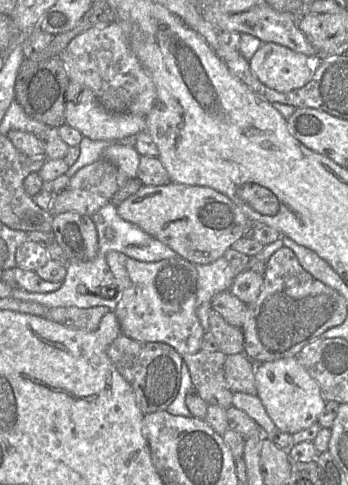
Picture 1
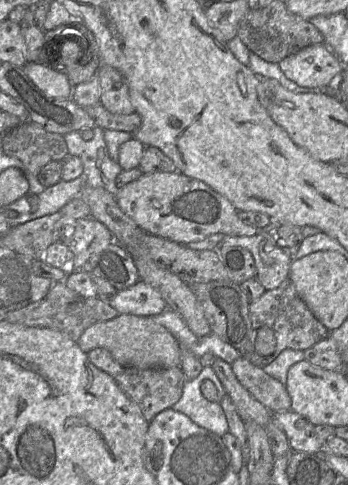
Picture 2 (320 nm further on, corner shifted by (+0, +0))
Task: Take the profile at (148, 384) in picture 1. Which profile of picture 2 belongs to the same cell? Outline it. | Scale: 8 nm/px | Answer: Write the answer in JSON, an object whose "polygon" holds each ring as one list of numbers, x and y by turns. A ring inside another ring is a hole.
{"polygon":[[105,348,92,349,87,355,93,365,108,373,120,389,138,405,144,418,149,423,160,412,172,408,182,396,186,377,179,366,152,369,126,367,119,364]]}

